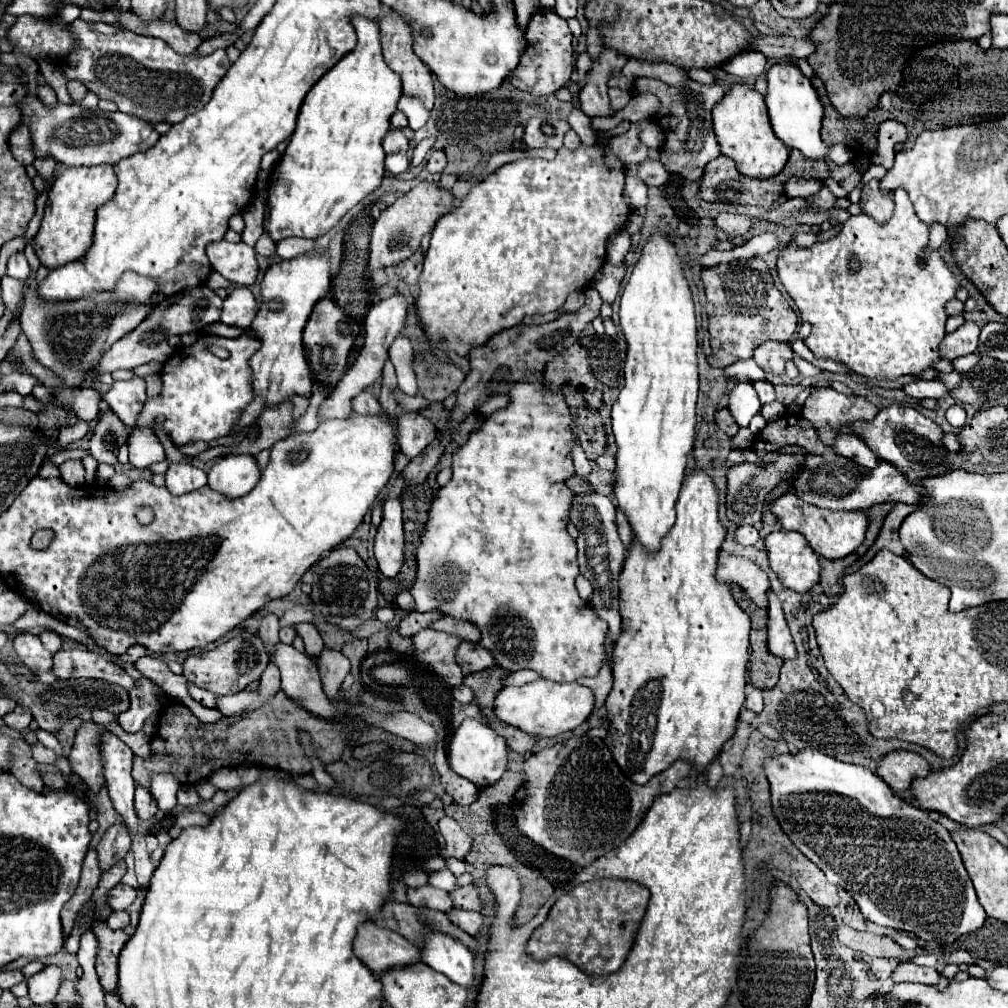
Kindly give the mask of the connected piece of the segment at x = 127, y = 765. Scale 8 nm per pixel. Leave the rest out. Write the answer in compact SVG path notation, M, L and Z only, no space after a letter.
M103 731L99 749L103 761L103 775L113 809L123 817L127 825L135 827L139 819L133 807L133 793L135 793L135 781L131 777L133 751L109 731Z

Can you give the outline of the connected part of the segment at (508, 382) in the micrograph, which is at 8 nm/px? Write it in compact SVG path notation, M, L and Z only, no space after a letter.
M587 289L587 301L577 313L565 313L557 317L555 321L549 321L543 325L523 325L521 323L517 327L505 329L493 335L493 339L489 339L483 347L471 349L469 353L471 373L465 377L463 385L457 389L457 405L453 409L451 425L455 427L457 423L461 423L463 417L473 413L489 395L507 393L527 371L543 371L547 361L551 361L563 349L571 347L579 339L579 333L585 329L585 325L591 323L595 317L599 317L601 303L603 301L597 289Z

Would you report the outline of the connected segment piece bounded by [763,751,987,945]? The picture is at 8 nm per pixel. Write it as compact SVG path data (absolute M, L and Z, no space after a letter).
M817 751L773 755L765 759L763 769L771 785L773 813L785 835L825 873L829 883L843 887L855 899L865 919L909 931L923 941L935 939L947 945L983 925L987 915L977 901L949 831L941 823L931 821L927 811L899 799L879 775L867 767L841 763Z

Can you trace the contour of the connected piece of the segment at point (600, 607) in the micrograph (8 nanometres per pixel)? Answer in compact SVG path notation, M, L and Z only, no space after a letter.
M589 493L573 499L571 507L571 523L579 529L579 539L577 539L577 559L579 559L579 569L581 575L587 577L593 585L593 611L609 623L609 637L607 637L607 651L613 649L613 643L621 631L621 615L619 615L619 573L625 561L625 549L617 533L615 525L615 505L609 497L603 497L599 493Z

